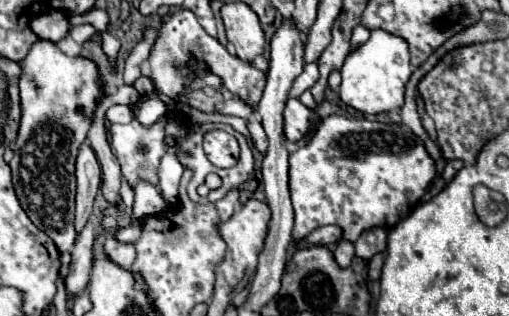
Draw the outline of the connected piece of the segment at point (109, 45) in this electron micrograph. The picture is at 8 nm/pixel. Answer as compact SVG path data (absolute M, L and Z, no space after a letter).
M97 30L97 32L100 34L101 40L103 40L103 52L107 54L111 66L115 68L115 64L117 64L117 54L119 54L121 44L119 44L119 40L115 40L107 30Z

